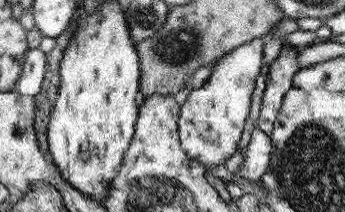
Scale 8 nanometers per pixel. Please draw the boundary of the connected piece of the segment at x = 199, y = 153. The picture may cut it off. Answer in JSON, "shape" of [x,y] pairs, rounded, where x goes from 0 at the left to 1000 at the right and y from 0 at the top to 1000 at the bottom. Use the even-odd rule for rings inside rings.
{"shape":[[[759,179],[728,189],[678,241],[643,259],[612,307],[614,349],[574,425],[557,425],[519,552],[519,660],[542,736],[577,755],[603,811],[690,708],[707,585],[725,547],[725,462],[742,415],[742,368],[762,340]]]}

